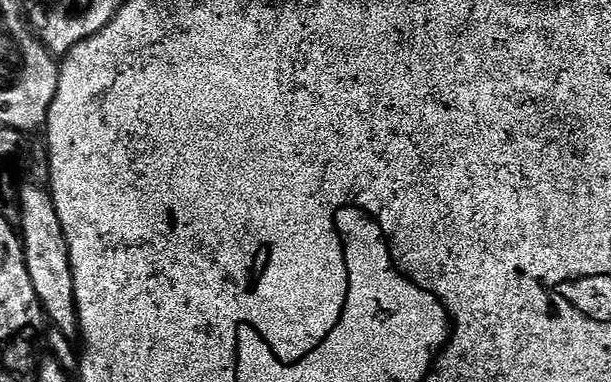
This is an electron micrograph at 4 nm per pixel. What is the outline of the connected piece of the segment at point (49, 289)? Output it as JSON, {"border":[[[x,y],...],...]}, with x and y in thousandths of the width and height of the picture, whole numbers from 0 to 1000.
{"border":[[[38,487],[31,503],[31,581],[28,579],[28,610],[36,631],[41,696],[46,699],[49,736],[64,783],[69,825],[83,835],[87,859],[100,874],[121,882],[129,866],[129,825],[123,812],[123,772],[119,770],[119,723],[116,688],[110,662],[110,636],[100,602],[100,581],[93,571],[90,531],[83,526],[82,500],[69,492]]]}

